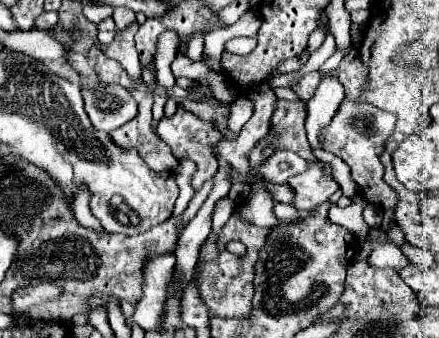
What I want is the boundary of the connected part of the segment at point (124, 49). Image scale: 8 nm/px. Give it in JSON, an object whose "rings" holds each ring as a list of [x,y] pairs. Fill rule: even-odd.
{"rings":[[[135,21],[131,27],[119,31],[119,37],[117,37],[113,43],[101,45],[101,43],[95,39],[95,45],[97,45],[99,51],[103,51],[107,57],[113,57],[115,61],[119,61],[135,81],[141,81],[141,63],[139,63],[139,57],[137,57],[135,41],[133,41],[137,29],[139,29],[139,23]]]}

